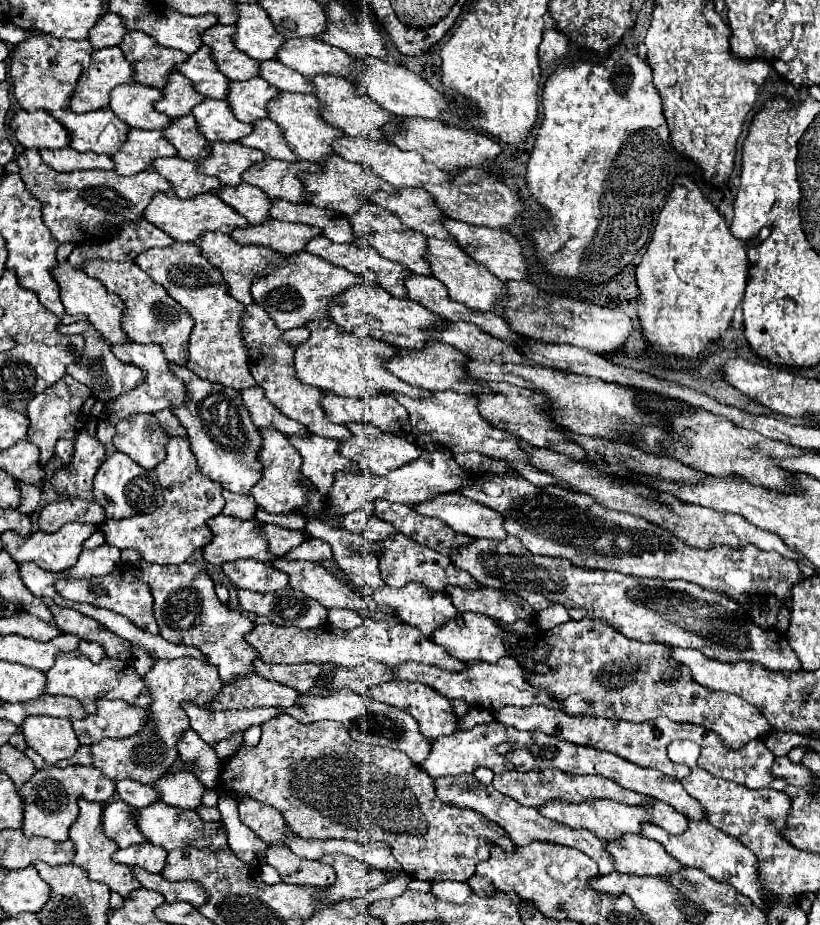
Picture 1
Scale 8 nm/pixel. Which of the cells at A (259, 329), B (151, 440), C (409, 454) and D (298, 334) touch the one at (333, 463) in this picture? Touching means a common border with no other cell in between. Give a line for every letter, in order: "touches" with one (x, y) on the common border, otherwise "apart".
A: touches (325, 437)
B: apart
C: touches (344, 455)
D: apart

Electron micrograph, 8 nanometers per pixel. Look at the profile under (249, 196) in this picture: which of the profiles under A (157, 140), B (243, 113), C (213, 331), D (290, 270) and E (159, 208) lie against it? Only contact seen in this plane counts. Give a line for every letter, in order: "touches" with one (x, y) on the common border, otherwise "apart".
A: apart
B: apart
C: apart
D: apart
E: touches (231, 207)

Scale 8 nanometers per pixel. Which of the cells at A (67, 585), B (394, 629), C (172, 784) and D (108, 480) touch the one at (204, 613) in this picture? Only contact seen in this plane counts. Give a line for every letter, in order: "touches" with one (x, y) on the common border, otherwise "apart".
A: touches (151, 595)
B: touches (251, 644)
C: apart
D: apart

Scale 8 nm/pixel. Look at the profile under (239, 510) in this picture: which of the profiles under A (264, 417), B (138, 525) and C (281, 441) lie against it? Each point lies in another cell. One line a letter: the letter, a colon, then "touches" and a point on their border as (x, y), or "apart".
A: apart
B: touches (224, 501)
C: touches (254, 500)

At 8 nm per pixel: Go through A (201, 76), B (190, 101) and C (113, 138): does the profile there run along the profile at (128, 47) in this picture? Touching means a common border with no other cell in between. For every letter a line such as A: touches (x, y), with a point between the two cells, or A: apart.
A: touches (181, 62)
B: touches (167, 78)
C: apart

